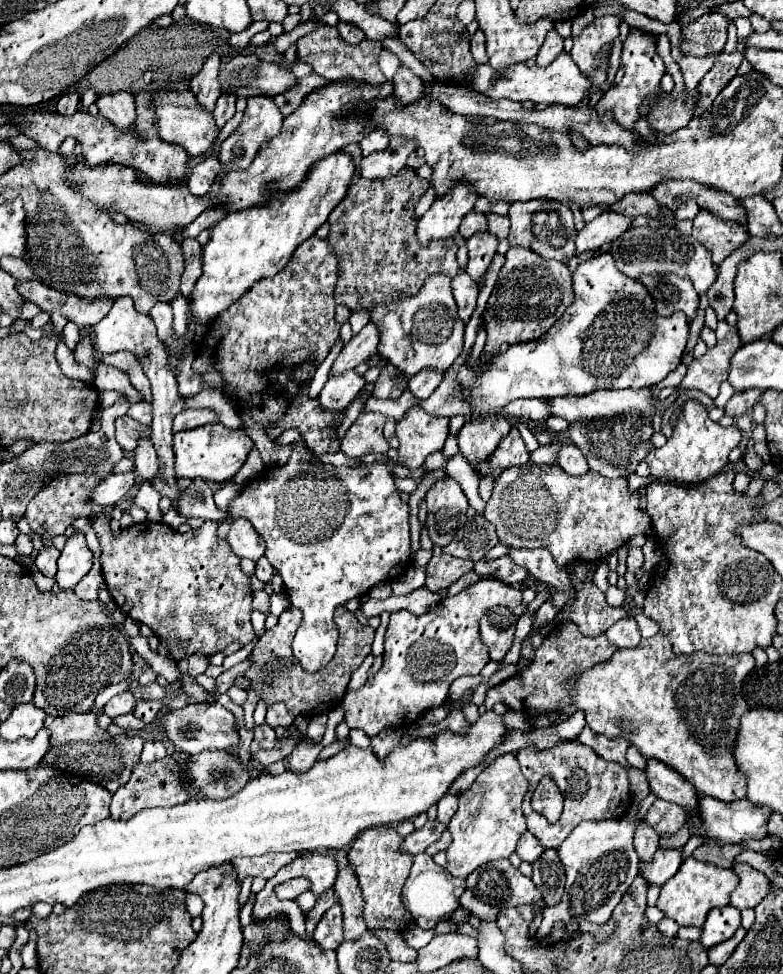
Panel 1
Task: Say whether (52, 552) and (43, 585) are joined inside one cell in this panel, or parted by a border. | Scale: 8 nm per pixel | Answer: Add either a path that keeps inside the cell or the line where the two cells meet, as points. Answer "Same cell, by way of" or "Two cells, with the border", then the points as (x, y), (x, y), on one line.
Two cells, with the border (36, 569), (46, 577), (55, 578)

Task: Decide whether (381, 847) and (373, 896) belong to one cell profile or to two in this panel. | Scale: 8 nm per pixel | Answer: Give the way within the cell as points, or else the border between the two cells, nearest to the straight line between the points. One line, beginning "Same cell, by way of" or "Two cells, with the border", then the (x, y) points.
Same cell, by way of (376, 887)

